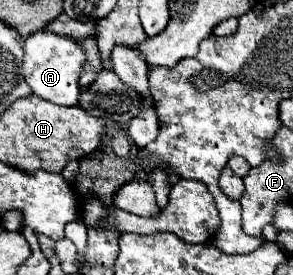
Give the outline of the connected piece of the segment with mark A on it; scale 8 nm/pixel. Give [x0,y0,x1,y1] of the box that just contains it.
[22,29,86,107]

